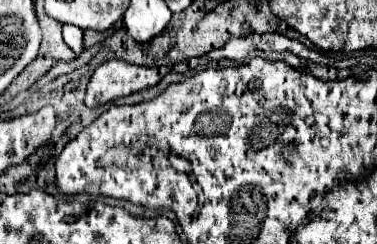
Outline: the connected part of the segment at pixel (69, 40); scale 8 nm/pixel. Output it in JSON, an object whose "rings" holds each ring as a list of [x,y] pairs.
{"rings":[[[63,25],[63,39],[65,43],[73,49],[73,51],[81,51],[81,43],[83,43],[83,31],[77,29],[75,25]]]}

